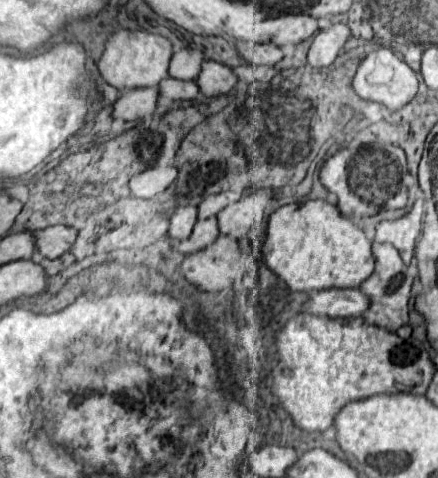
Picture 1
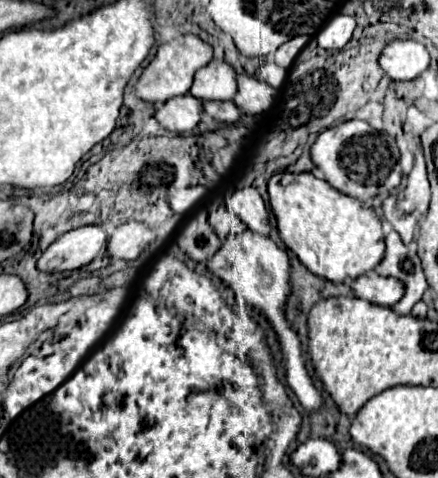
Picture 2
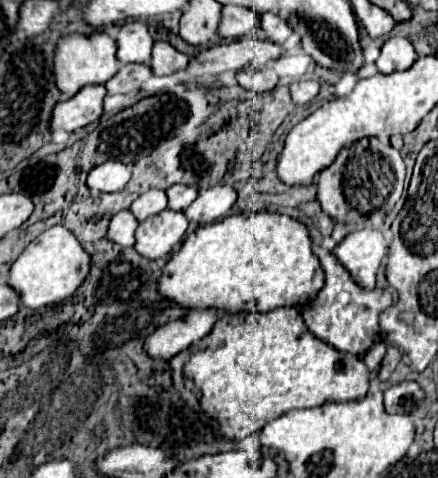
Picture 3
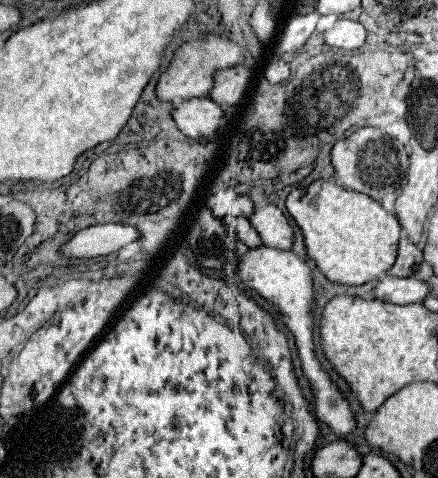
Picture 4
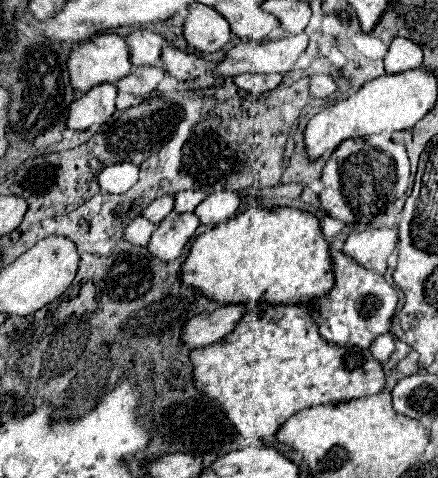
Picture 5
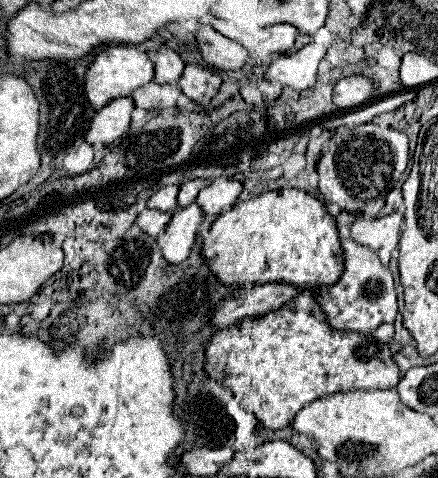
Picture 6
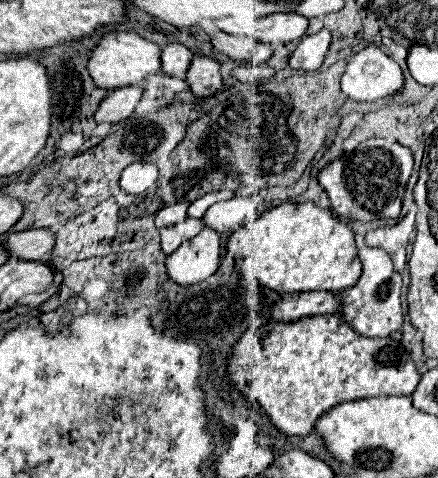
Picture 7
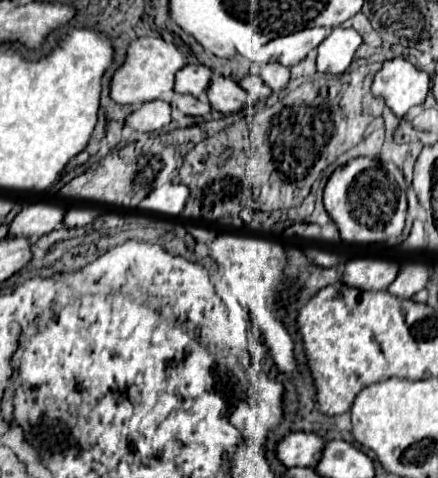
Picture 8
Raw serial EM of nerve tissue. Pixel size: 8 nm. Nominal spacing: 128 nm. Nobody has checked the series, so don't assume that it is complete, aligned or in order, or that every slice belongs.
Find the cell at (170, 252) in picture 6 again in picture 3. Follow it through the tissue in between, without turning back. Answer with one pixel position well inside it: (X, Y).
(156, 237)

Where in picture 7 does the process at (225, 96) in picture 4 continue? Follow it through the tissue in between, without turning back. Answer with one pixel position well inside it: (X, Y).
(175, 59)

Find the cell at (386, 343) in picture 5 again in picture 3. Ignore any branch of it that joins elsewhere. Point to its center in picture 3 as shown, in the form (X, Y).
(377, 354)

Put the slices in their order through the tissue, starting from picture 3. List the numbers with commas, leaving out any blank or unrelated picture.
3, 5, 6, 7, 1, 8, 2, 4

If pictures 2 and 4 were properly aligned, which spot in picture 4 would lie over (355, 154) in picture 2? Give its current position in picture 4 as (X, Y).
(361, 161)

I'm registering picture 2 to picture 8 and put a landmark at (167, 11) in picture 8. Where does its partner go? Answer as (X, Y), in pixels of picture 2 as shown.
(180, 10)

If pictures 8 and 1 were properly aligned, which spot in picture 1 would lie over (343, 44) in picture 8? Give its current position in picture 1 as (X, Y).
(344, 37)

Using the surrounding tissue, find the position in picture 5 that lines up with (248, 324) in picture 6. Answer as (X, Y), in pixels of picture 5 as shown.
(252, 335)

